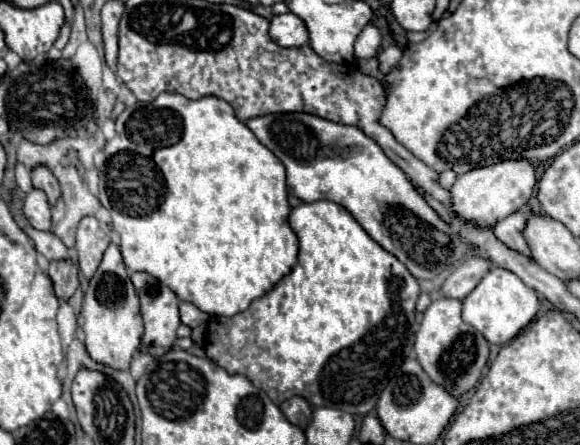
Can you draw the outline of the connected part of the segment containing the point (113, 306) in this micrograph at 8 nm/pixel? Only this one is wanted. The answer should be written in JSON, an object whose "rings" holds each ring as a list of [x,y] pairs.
{"rings":[[[113,242],[107,248],[95,276],[89,280],[81,316],[83,316],[85,348],[89,356],[95,362],[105,364],[113,370],[129,370],[133,354],[139,350],[139,344],[141,344],[143,324],[139,314],[139,298],[125,270],[117,242]]]}

